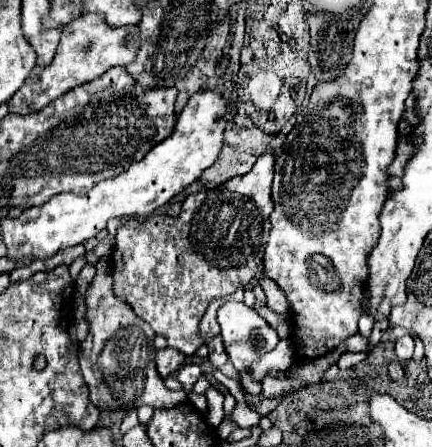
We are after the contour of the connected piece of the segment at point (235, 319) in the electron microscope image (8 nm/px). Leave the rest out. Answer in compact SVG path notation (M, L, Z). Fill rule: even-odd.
M237 301L223 303L217 313L217 321L221 325L221 339L225 351L237 371L245 371L255 359L259 359L265 351L275 349L275 345L279 343L277 333L267 325L267 321L263 321L263 317L257 315L257 311L247 307L245 303L237 303Z

